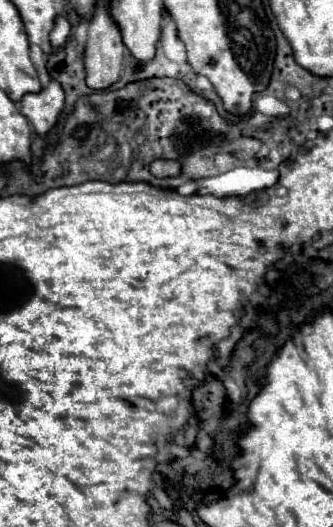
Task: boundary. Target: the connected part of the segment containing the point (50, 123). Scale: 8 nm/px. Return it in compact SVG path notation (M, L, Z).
M50 81L46 89L36 95L24 95L20 101L20 111L32 123L34 133L46 137L48 131L56 125L64 107L64 89L58 81Z

